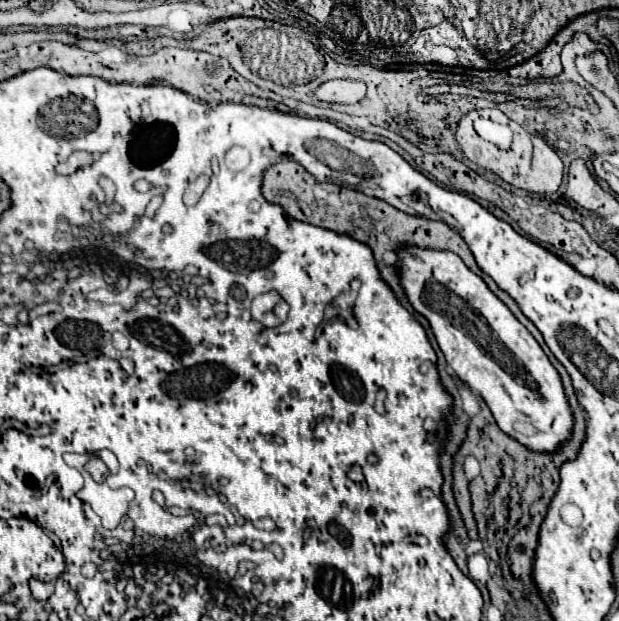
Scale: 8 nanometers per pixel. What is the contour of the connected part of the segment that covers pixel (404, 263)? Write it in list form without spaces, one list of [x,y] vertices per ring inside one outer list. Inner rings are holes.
[[[399,249],[397,267],[401,271],[401,283],[411,305],[431,323],[435,339],[459,379],[483,395],[483,401],[491,409],[501,431],[533,453],[555,453],[571,439],[573,411],[567,403],[567,395],[561,383],[561,375],[551,365],[549,357],[535,341],[535,337],[517,321],[509,307],[485,285],[485,281],[469,271],[459,255],[449,251],[431,249]]]

